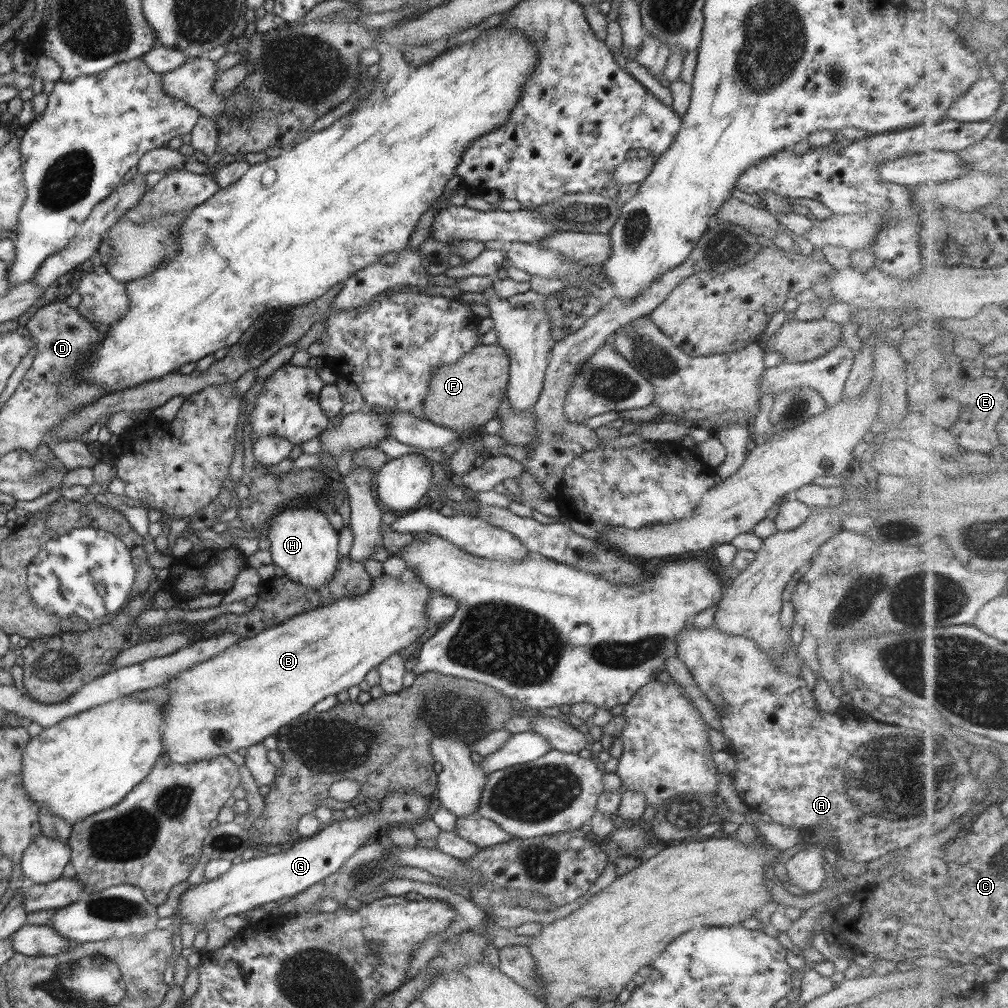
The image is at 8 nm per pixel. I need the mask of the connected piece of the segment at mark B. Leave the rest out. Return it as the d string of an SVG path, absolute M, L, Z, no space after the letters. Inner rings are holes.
M382 573L378 577L372 578L369 590L365 594L361 594L361 596L337 598L337 600L325 604L325 606L319 606L315 610L295 615L279 625L255 633L255 636L241 639L239 644L233 644L225 648L219 655L213 656L207 659L207 661L201 661L201 663L197 663L193 667L183 669L183 671L177 673L175 677L171 677L164 684L164 687L167 688L167 700L161 704L161 708L163 708L163 721L159 725L161 745L163 746L161 747L161 753L165 754L175 764L187 764L187 762L199 762L199 760L207 761L209 758L213 758L213 756L224 755L227 752L236 751L238 748L246 749L251 744L261 742L267 736L275 735L283 725L289 724L291 721L299 718L299 716L305 716L306 712L311 711L315 703L325 698L325 696L336 695L349 687L357 686L371 668L381 664L391 654L403 650L413 641L417 642L421 636L427 636L433 630L432 622L424 616L425 601L429 600L431 594L433 594L433 590L423 586L415 574L404 573L404 576L398 579Z

